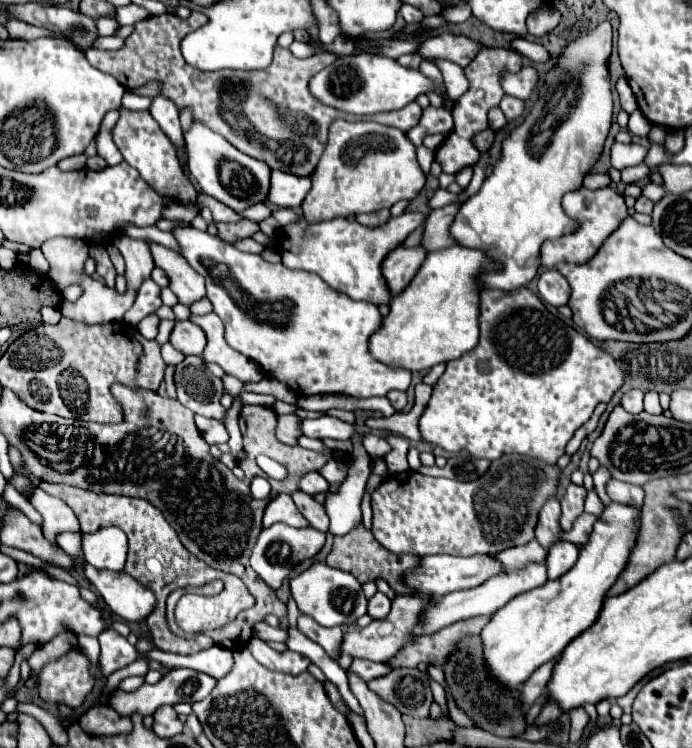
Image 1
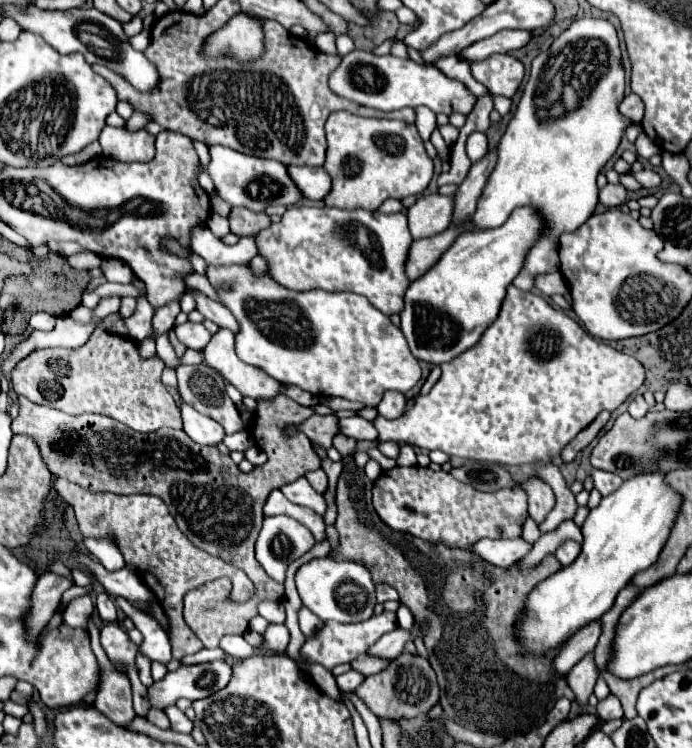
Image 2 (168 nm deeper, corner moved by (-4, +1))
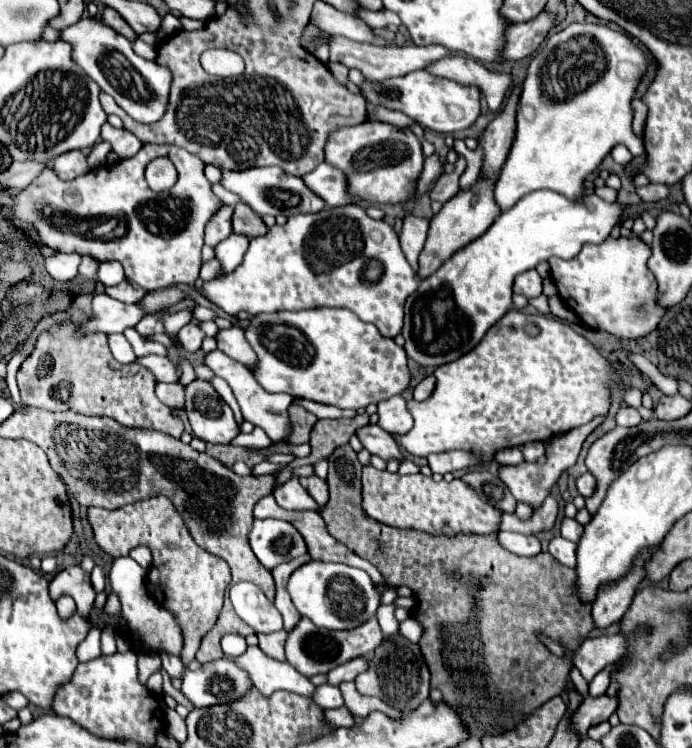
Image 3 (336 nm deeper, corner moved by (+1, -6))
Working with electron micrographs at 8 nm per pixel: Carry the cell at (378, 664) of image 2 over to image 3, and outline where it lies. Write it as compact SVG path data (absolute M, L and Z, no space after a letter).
M354 681L342 682L340 684L340 690L342 690L342 696L344 696L344 704L350 708L350 712L356 716L356 718L366 718L370 712L384 712L388 718L394 718L398 720L402 714L394 708L388 708L380 698L364 698L358 694Z

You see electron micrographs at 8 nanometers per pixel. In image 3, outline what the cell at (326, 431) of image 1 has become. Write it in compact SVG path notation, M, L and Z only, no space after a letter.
M372 424L362 426L362 428L358 428L356 436L360 438L362 446L370 454L376 454L376 456L380 456L384 460L390 460L390 458L402 460L398 444L394 444L394 438L388 432L384 432L380 426L372 426Z

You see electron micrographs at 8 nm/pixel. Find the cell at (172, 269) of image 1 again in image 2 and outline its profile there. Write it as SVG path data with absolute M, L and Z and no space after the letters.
M193 293L193 297L197 299L197 311L203 313L209 321L213 321L217 327L223 327L223 329L229 329L231 333L237 333L239 331L239 323L235 321L233 313L229 313L229 309L221 303L215 303L211 301L209 297L205 297L203 293Z

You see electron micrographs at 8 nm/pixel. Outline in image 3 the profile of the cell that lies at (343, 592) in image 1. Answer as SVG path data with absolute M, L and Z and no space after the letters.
M310 560L292 572L288 580L288 592L294 606L306 618L310 618L318 628L326 630L352 630L364 624L376 614L380 604L380 594L374 590L370 576L364 570L346 566Z

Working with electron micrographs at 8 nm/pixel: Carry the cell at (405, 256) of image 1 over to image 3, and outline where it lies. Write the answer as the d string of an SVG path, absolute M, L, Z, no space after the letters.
M478 178L478 182L470 190L458 192L452 200L448 200L442 206L438 214L434 214L428 230L428 240L418 258L418 272L416 272L418 280L432 276L442 266L442 262L446 262L446 256L452 256L456 250L464 248L466 244L470 244L474 238L478 238L482 232L490 228L490 224L498 216L498 206L494 204L492 186L494 184L486 184L486 180Z

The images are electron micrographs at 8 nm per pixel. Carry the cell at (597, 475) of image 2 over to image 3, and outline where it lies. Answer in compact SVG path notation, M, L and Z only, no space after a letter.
M590 472L582 474L582 476L576 480L576 488L578 488L578 492L580 492L582 496L590 498L590 496L594 494L594 490L596 490L596 478L594 478Z

